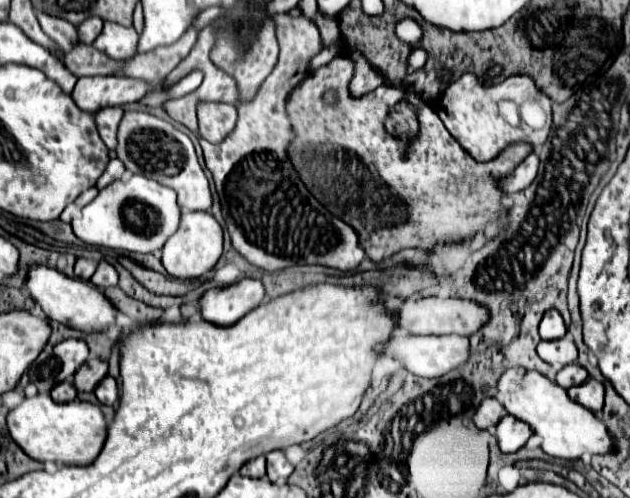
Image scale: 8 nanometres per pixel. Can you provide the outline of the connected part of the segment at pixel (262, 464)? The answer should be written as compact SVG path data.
M258 456L250 462L246 462L240 470L242 476L248 476L248 478L262 478L266 474L266 458L264 456Z

